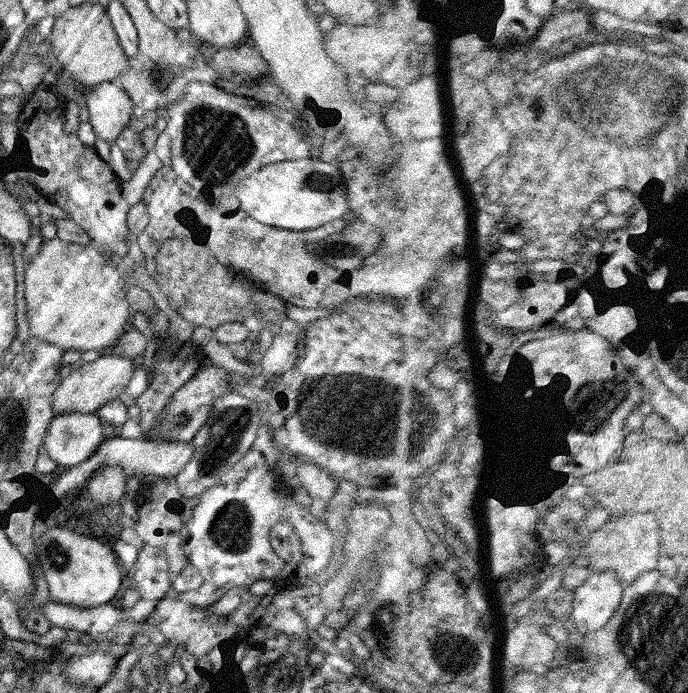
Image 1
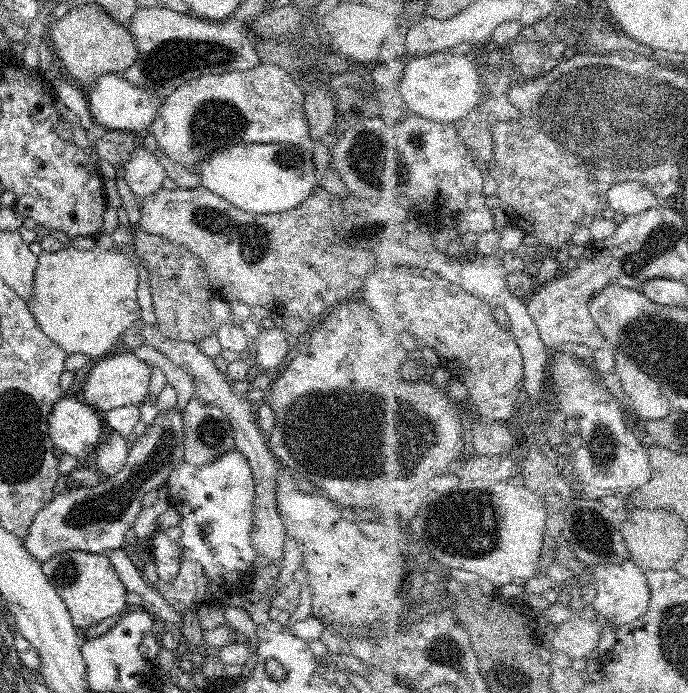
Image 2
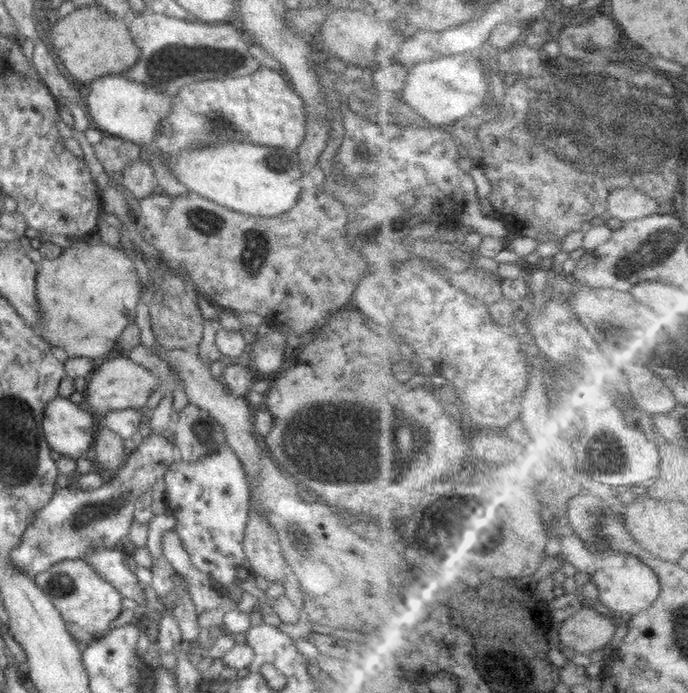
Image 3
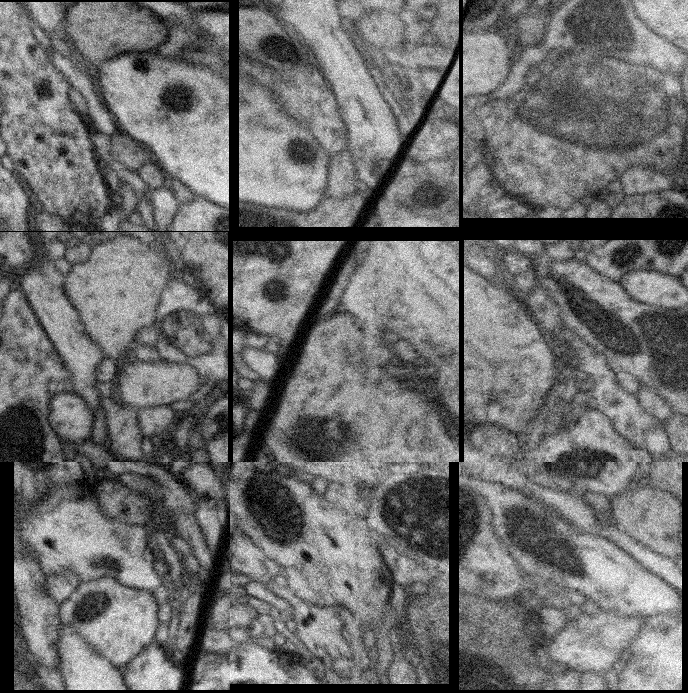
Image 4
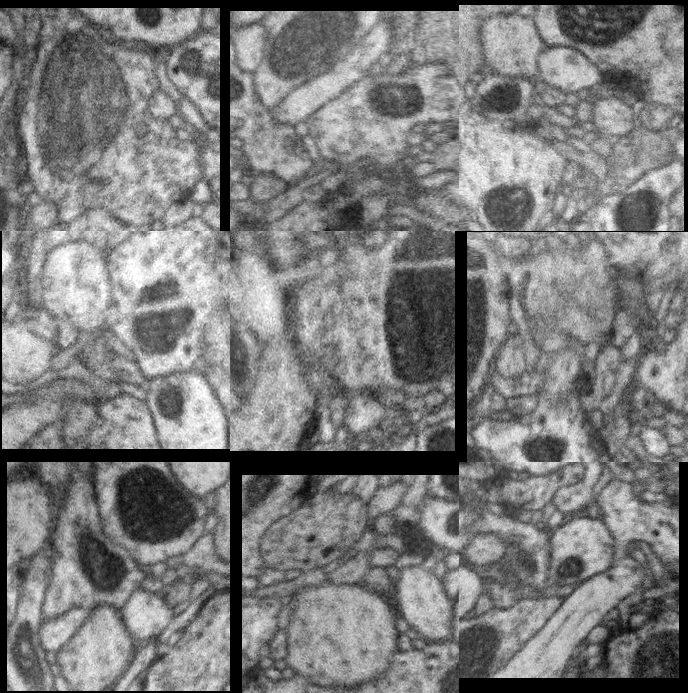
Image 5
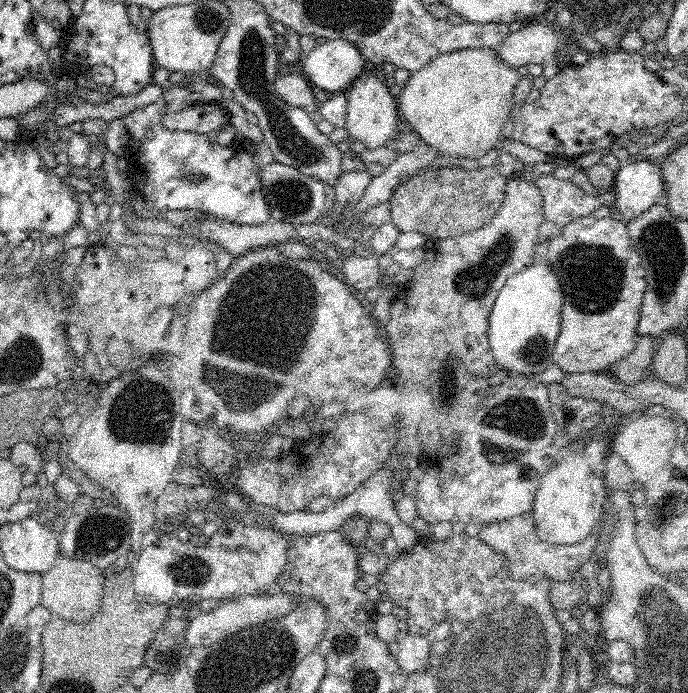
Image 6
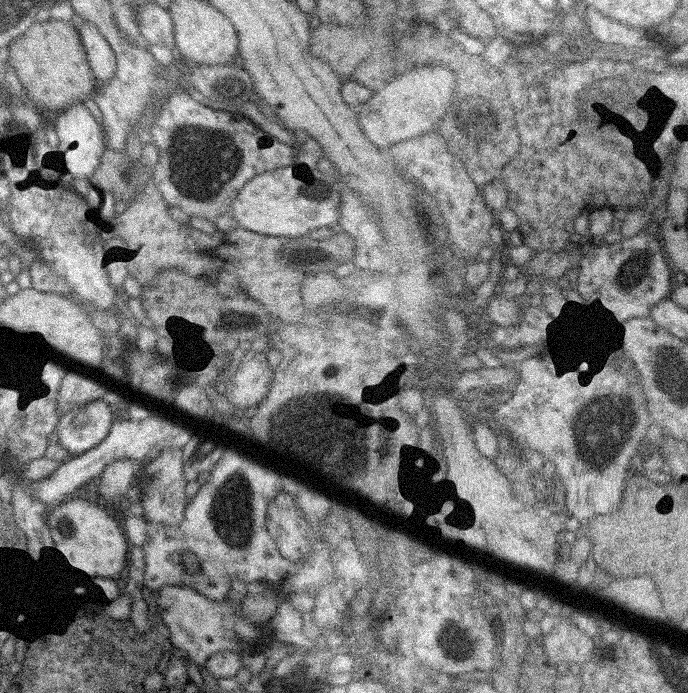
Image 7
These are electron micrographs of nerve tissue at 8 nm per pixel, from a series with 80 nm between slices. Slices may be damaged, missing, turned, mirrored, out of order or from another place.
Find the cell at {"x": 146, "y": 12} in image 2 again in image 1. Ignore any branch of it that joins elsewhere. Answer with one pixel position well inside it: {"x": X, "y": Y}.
{"x": 164, "y": 61}

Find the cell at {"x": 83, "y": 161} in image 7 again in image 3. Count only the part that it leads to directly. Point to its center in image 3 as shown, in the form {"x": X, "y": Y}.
{"x": 119, "y": 108}

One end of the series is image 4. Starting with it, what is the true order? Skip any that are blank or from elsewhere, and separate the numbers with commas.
4, 3, 2, 6, 5, 1, 7

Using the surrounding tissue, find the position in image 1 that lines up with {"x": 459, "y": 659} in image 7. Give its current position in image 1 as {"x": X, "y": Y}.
{"x": 454, "y": 670}

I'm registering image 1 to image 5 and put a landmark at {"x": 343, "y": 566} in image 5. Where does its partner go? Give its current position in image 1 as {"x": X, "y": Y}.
{"x": 155, "y": 306}

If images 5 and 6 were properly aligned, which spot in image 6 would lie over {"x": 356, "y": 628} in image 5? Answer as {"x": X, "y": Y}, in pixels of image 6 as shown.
{"x": 442, "y": 94}

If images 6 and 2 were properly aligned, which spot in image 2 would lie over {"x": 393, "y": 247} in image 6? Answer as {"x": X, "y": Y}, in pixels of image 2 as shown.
{"x": 235, "y": 326}

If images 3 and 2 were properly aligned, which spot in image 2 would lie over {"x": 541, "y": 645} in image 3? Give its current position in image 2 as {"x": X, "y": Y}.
{"x": 536, "y": 650}

